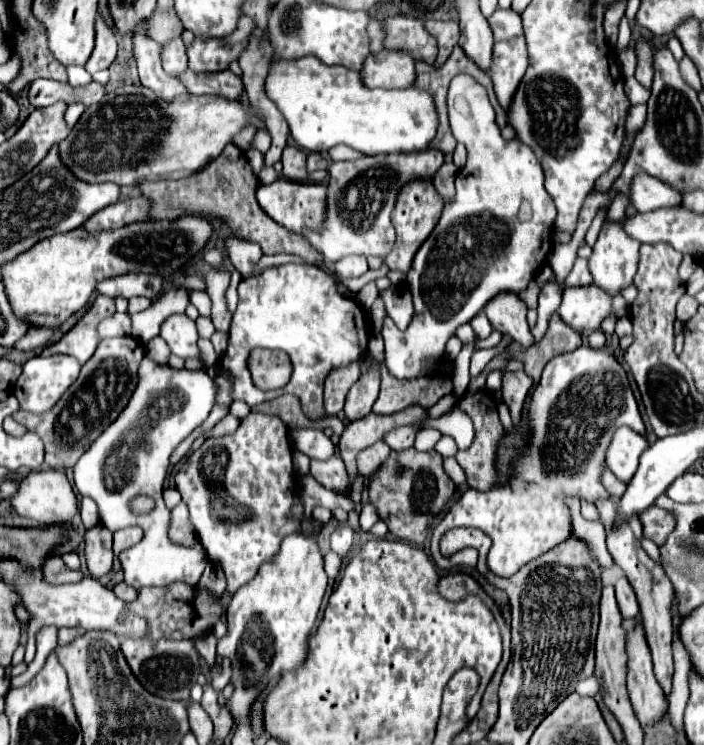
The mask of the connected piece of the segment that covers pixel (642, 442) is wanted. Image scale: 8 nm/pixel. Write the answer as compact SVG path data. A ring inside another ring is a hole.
M620 427L614 433L614 439L608 447L608 467L610 471L624 483L628 483L636 469L638 469L638 459L640 455L648 449L648 441L646 437L634 433L628 427Z

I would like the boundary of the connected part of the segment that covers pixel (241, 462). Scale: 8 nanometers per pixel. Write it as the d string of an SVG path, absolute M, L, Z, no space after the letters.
M250 413L246 419L242 419L240 427L232 433L232 435L224 435L224 437L210 437L204 441L204 445L198 449L198 451L192 451L186 461L182 463L180 471L176 473L176 487L182 495L182 501L186 501L188 509L190 509L190 519L192 519L192 525L196 527L196 533L198 533L198 539L200 543L204 545L208 557L212 561L218 561L220 567L224 569L226 573L226 579L228 579L228 593L236 593L236 589L244 583L248 583L258 567L264 563L264 561L270 561L278 549L280 549L280 541L282 537L294 533L300 523L296 519L290 519L290 507L294 503L294 493L296 493L296 485L294 485L294 475L292 475L292 447L290 447L290 441L288 441L288 427L280 421L280 417L274 417L274 415L260 415L260 413Z

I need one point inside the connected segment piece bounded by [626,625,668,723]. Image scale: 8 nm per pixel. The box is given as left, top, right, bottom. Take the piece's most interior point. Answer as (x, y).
(649, 702)

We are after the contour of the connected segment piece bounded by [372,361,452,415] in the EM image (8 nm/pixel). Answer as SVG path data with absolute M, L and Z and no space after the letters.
M380 361L380 395L374 403L374 413L390 415L410 405L430 409L444 395L452 393L452 383L448 379L416 377L414 381L396 381L396 377L390 377L390 371L384 365L386 363Z

